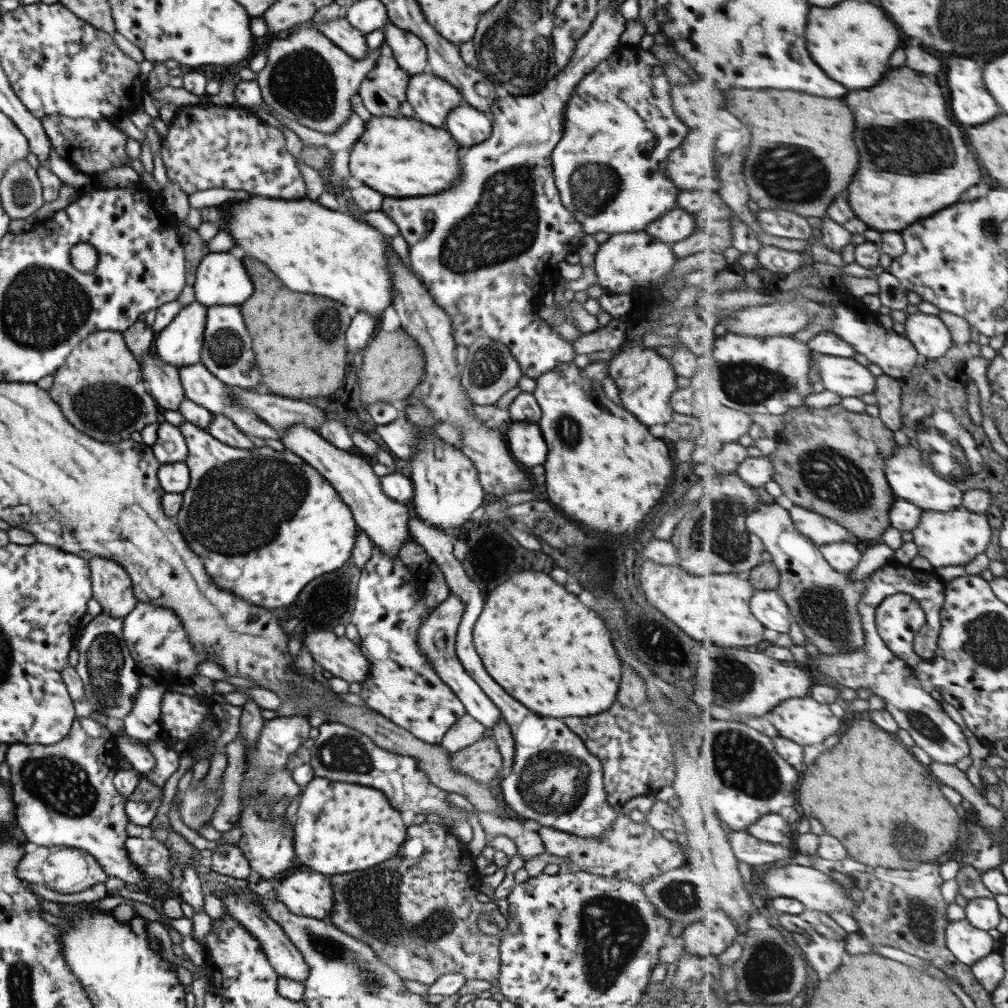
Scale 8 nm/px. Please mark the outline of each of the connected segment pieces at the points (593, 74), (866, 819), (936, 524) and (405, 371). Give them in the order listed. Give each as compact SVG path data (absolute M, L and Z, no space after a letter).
M618 43L615 50L611 52L605 60L596 64L592 71L587 73L583 79L575 85L568 104L563 111L563 135L559 142L553 147L550 154L551 174L553 174L554 184L558 190L558 195L561 205L568 210L568 212L575 218L575 221L582 228L582 232L586 235L595 235L597 232L604 232L608 235L615 235L620 233L633 233L643 231L651 222L654 222L657 217L663 217L668 211L674 208L676 196L679 190L666 176L665 160L668 154L677 150L688 134L691 128L691 119L693 110L698 108L697 104L689 106L689 102L682 102L676 94L674 88L667 82L667 76L663 73L663 65L659 60L651 54L649 50L631 43Z
M855 716L855 718L857 718L857 720L855 720L853 726L843 734L843 738L841 738L841 742L835 746L835 750L831 750L829 754L823 754L823 756L817 760L817 764L815 764L815 766L809 766L809 770L805 772L803 782L801 782L801 788L799 788L799 804L803 806L803 812L805 812L807 816L813 816L813 818L821 820L821 824L827 828L827 832L833 834L833 836L837 836L837 838L845 844L845 848L851 852L851 857L855 860L862 861L863 864L868 864L872 867L892 869L914 869L918 866L918 863L942 861L955 849L965 831L962 812L946 797L946 794L942 790L941 781L931 772L930 766L925 766L925 764L917 762L917 758L897 740L897 736L889 734L889 731L885 732L885 730L881 730L872 720L861 720L857 716Z
M965 506L949 512L923 511L921 522L911 532L914 543L919 548L919 555L925 556L935 570L945 566L968 565L975 557L984 554L993 538L993 528L987 516L973 512Z
M402 327L390 332L377 329L372 340L363 349L359 373L356 376L359 398L365 407L373 402L395 405L422 380L424 356L421 348L408 335Z

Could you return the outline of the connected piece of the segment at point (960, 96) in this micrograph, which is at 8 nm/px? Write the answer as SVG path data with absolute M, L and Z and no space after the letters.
M949 58L947 64L951 108L963 124L983 124L993 120L1001 108L989 94L983 80L983 66L969 58Z

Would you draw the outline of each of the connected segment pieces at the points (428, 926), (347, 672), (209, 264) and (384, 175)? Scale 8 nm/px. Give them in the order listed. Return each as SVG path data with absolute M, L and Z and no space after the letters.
M427 822L411 824L405 827L404 841L395 852L395 858L373 866L371 872L330 876L333 908L327 922L341 932L363 941L403 980L416 980L430 985L443 973L461 973L465 980L490 981L499 976L499 934L480 932L477 929L477 918L480 912L490 915L499 932L507 927L507 920L492 902L477 901L475 894L482 882L473 867L473 857L459 848L457 840L442 826Z
M315 631L304 633L302 646L311 654L316 666L329 672L332 677L341 678L347 683L359 683L359 681L367 679L369 662L359 650L358 645L353 644L348 638L344 636L337 637L332 632Z
M229 252L207 253L199 261L193 282L194 301L205 307L233 305L251 296L251 280L241 260Z
M371 115L348 157L349 174L384 196L425 196L445 190L455 174L455 142L445 128L433 128L403 116Z

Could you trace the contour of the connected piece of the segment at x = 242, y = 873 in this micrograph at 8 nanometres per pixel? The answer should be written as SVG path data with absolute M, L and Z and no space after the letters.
M216 845L211 853L211 870L217 874L243 880L249 875L250 866L247 859L236 845Z

